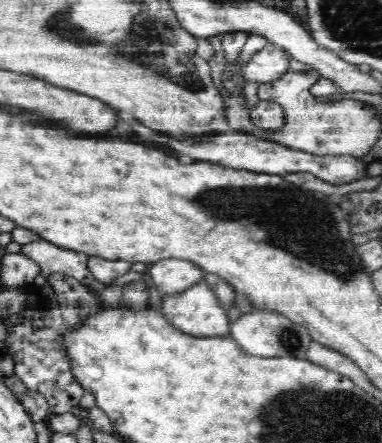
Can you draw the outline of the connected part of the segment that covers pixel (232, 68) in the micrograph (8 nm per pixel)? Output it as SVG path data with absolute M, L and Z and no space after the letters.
M269 41L265 47L261 48L261 50L250 55L249 59L241 59L240 54L235 62L229 62L227 66L225 66L225 72L223 72L223 82L231 81L233 76L243 78L243 82L245 83L256 82L261 84L265 82L272 82L273 80L280 78L288 70L288 56L289 55L279 46Z

